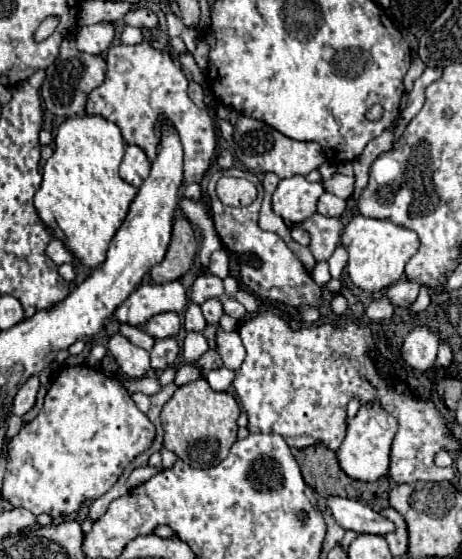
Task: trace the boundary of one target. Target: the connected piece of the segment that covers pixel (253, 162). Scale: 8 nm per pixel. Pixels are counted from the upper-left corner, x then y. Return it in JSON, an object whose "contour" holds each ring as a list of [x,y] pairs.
{"contour":[[[238,117],[238,123],[234,127],[234,143],[232,151],[236,159],[240,159],[248,169],[256,173],[276,173],[280,179],[292,177],[292,175],[308,175],[310,171],[318,169],[324,163],[324,151],[318,143],[306,143],[306,141],[296,141],[280,131],[272,129],[270,125],[256,121],[252,117]]]}

